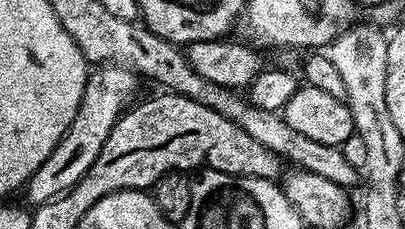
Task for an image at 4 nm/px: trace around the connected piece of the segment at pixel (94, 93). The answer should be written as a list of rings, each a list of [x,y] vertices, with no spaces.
[[[104,64],[89,73],[88,83],[82,92],[82,100],[78,104],[78,112],[74,112],[74,120],[70,120],[70,128],[66,128],[54,152],[46,156],[46,160],[29,176],[23,187],[22,194],[32,201],[33,207],[72,190],[74,184],[78,184],[78,180],[82,180],[82,176],[90,172],[90,164],[94,164],[98,152],[102,152],[102,144],[106,144],[110,128],[114,128],[120,115],[137,97],[136,82],[138,83],[137,75],[121,66]]]

